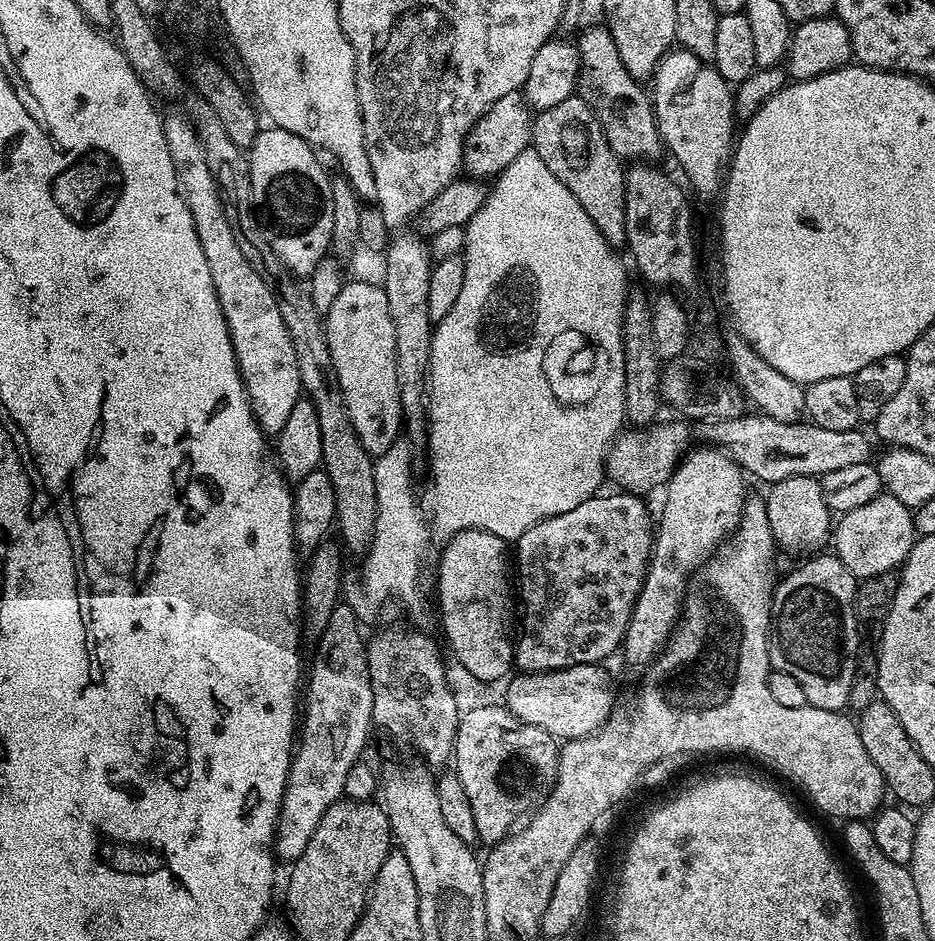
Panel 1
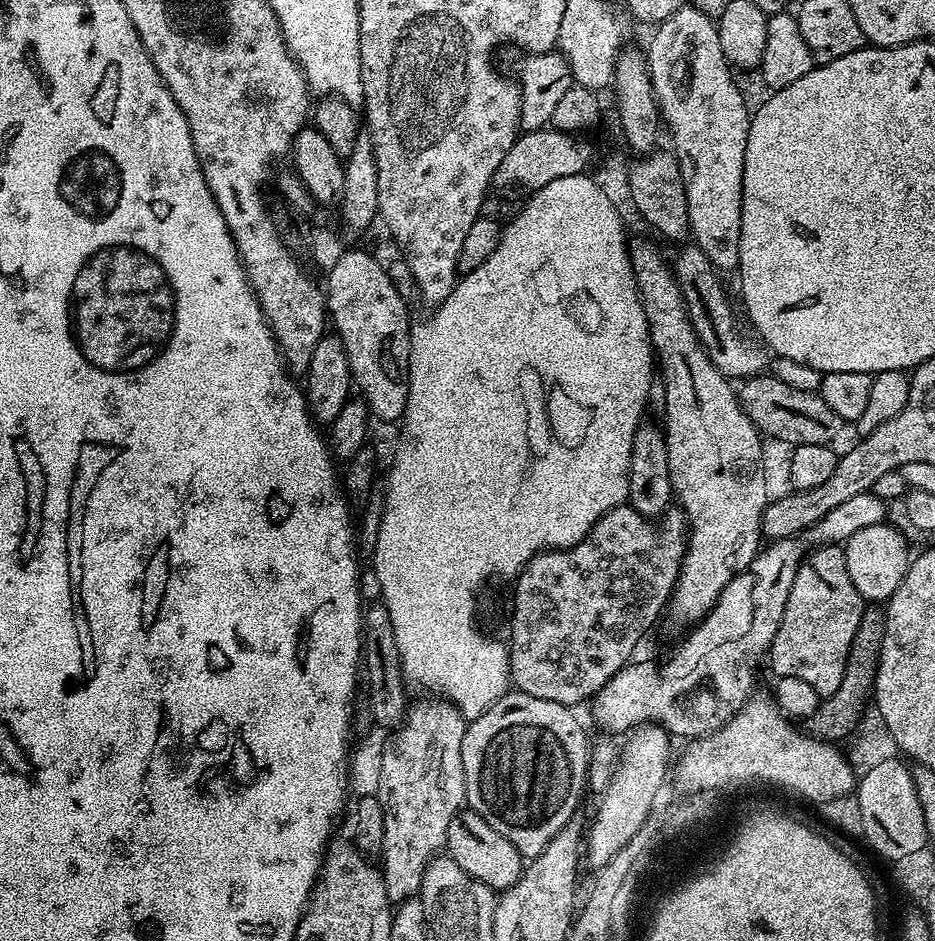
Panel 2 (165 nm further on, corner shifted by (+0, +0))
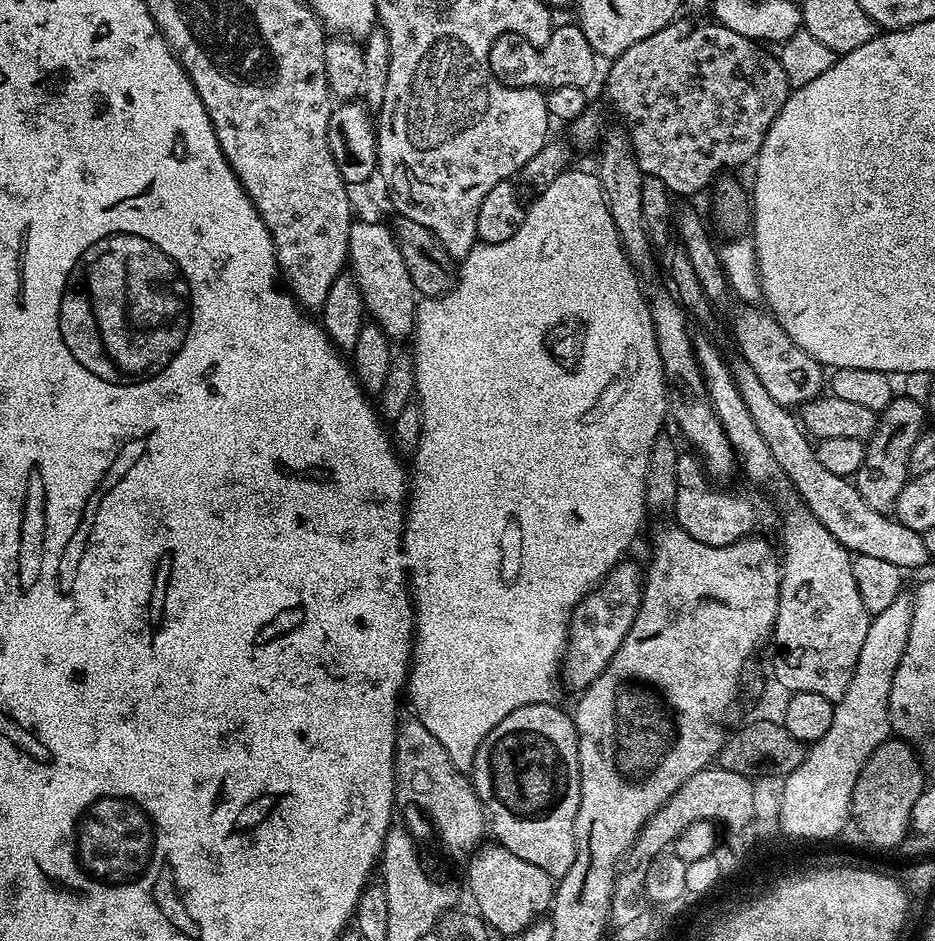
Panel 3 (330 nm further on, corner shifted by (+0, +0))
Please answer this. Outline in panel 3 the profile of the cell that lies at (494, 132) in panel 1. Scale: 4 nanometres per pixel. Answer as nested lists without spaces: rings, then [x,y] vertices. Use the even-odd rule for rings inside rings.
[[[579,23],[553,27],[550,42],[539,46],[522,38],[517,32],[504,32],[490,46],[488,64],[493,70],[499,70],[500,80],[511,88],[538,88],[551,90],[562,86],[589,87],[588,83],[596,76],[596,51],[586,42]]]

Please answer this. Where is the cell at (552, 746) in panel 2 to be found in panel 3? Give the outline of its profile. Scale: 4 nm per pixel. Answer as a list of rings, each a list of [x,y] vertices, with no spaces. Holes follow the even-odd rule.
[[[555,703],[531,704],[530,706],[522,706],[518,710],[514,710],[514,714],[506,714],[506,718],[502,718],[502,722],[498,722],[498,726],[494,726],[494,730],[490,730],[490,734],[486,734],[482,746],[478,746],[470,773],[474,790],[484,807],[487,827],[490,829],[491,835],[493,832],[497,836],[495,839],[498,841],[498,844],[510,851],[511,854],[516,854],[522,858],[523,861],[530,862],[531,865],[540,866],[546,874],[553,878],[566,875],[570,870],[570,866],[574,866],[574,854],[576,853],[574,822],[576,821],[578,806],[580,805],[580,763],[578,762],[576,722],[569,713],[567,716],[562,709],[556,707]]]

